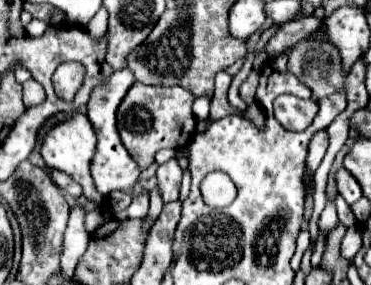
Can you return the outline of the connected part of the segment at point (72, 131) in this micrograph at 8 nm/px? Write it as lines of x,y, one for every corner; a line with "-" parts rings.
74,113
66,121
54,125
44,135
44,141
42,141
42,147
40,147
40,155
42,155
44,163
50,169
60,169
66,175
70,175
76,183
80,183
82,189
84,189
84,197
86,199
102,203
104,197
94,189
94,183
92,183
92,177
90,177
90,161
92,161
94,149
96,149
96,135
94,135
94,129
92,129
88,117
84,113

